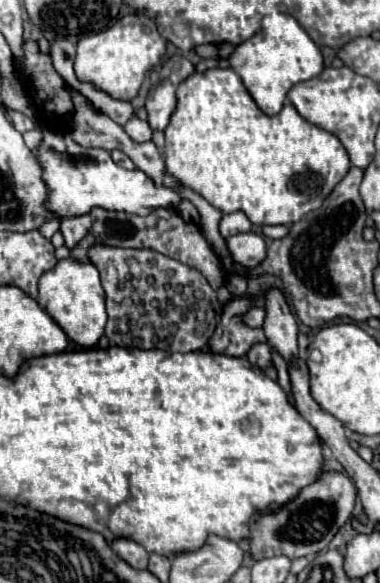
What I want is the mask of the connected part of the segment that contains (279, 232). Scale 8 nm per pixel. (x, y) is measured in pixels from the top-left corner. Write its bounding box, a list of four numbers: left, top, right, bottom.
[263,225,289,239]

